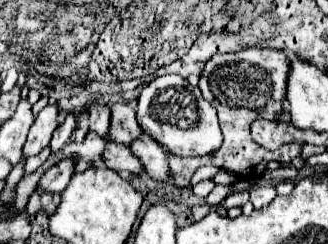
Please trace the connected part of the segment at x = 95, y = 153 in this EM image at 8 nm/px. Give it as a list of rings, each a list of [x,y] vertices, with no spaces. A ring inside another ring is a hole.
[[[89,131],[81,143],[67,143],[63,149],[59,149],[57,153],[53,153],[53,155],[45,161],[45,167],[51,167],[51,165],[55,165],[55,163],[59,163],[61,159],[71,157],[71,155],[75,155],[77,161],[83,159],[83,161],[87,161],[89,165],[93,165],[93,161],[101,161],[101,151],[103,151],[103,147],[105,147],[105,139],[99,137],[99,135],[95,135],[93,131]]]

